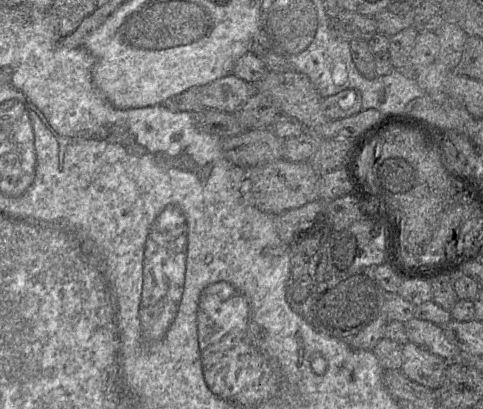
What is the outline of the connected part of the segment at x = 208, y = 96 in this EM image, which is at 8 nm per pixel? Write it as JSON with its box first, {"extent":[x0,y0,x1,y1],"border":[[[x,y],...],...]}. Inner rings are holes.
{"extent":[200,73,256,113],"border":[[[233,73],[200,87],[203,108],[233,113],[256,93],[255,86]]]}

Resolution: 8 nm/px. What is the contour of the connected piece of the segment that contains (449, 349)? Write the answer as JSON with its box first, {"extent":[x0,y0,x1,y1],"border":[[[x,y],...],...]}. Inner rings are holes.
{"extent":[404,317,458,362],"border":[[[414,317],[405,322],[404,326],[409,342],[442,357],[448,362],[454,361],[458,357],[458,350],[447,339],[440,325]]]}

